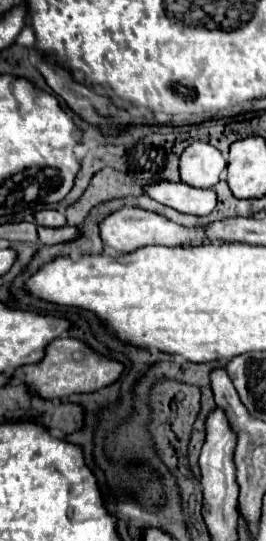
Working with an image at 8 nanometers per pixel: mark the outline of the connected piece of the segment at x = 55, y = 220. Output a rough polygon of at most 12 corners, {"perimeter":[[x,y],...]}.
{"perimeter":[[44,209],[34,215],[42,227],[64,227],[66,217],[60,211]]}

